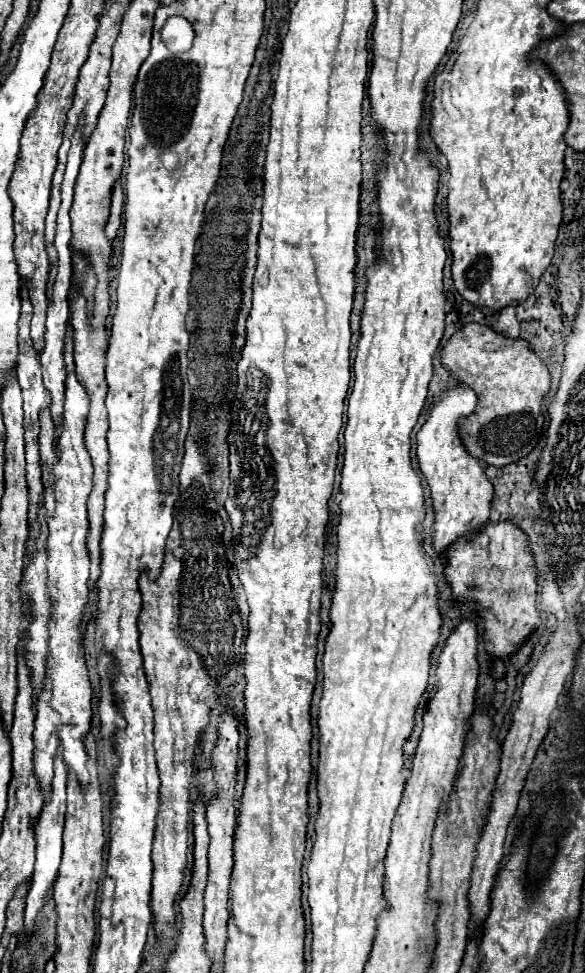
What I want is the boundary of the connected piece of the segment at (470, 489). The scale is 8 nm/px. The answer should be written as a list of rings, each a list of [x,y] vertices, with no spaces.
[[[454,383],[434,403],[428,421],[422,425],[422,429],[416,435],[418,441],[416,455],[418,455],[420,471],[430,487],[432,505],[436,511],[436,523],[434,523],[436,551],[444,551],[458,537],[476,531],[490,517],[494,487],[486,477],[486,467],[474,455],[468,453],[468,449],[464,447],[458,435],[458,421],[462,417],[472,415],[476,403],[478,403],[476,393],[468,385]]]

